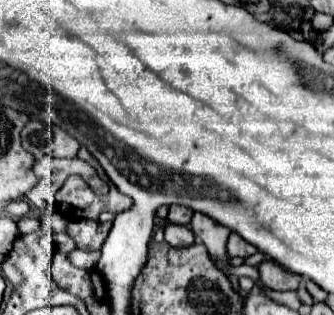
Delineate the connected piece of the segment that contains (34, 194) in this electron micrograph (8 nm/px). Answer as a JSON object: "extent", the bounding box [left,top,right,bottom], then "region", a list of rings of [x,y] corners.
{"extent":[25,156,107,210],"region":[[[43,156],[33,164],[33,172],[37,174],[39,182],[25,196],[39,210],[47,210],[53,204],[57,190],[69,176],[81,176],[89,184],[89,188],[97,194],[107,192],[107,184],[97,176],[97,172],[93,172],[93,168],[89,168],[89,164],[85,164],[79,158]]]}

